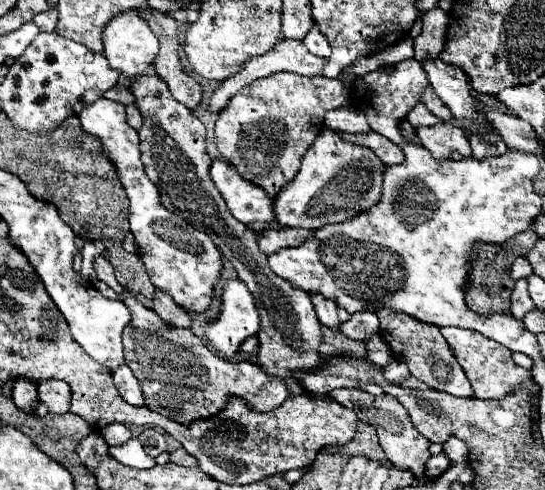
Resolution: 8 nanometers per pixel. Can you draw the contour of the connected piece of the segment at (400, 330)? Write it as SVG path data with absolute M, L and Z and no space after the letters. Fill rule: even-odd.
M387 307L379 309L377 317L381 321L381 331L379 333L381 333L383 341L389 343L395 359L409 367L413 377L421 379L431 389L445 391L445 393L451 393L451 395L457 395L457 397L473 397L471 383L465 377L463 367L457 363L453 351L449 349L447 341L443 339L439 327L417 321L415 317L409 317L405 313L399 313L399 311L393 311L393 309L387 309Z

